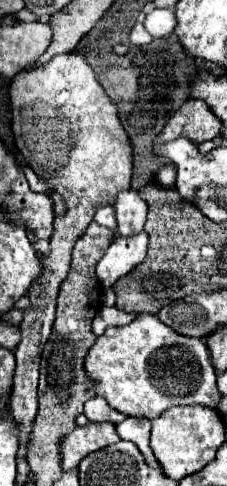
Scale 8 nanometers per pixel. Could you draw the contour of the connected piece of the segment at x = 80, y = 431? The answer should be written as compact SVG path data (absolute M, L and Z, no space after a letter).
M88 422L86 426L76 426L72 432L68 432L62 438L62 444L60 444L62 470L76 468L80 464L80 460L84 456L88 456L90 452L110 446L118 440L120 438L116 434L116 428L110 422L102 422L102 424Z

